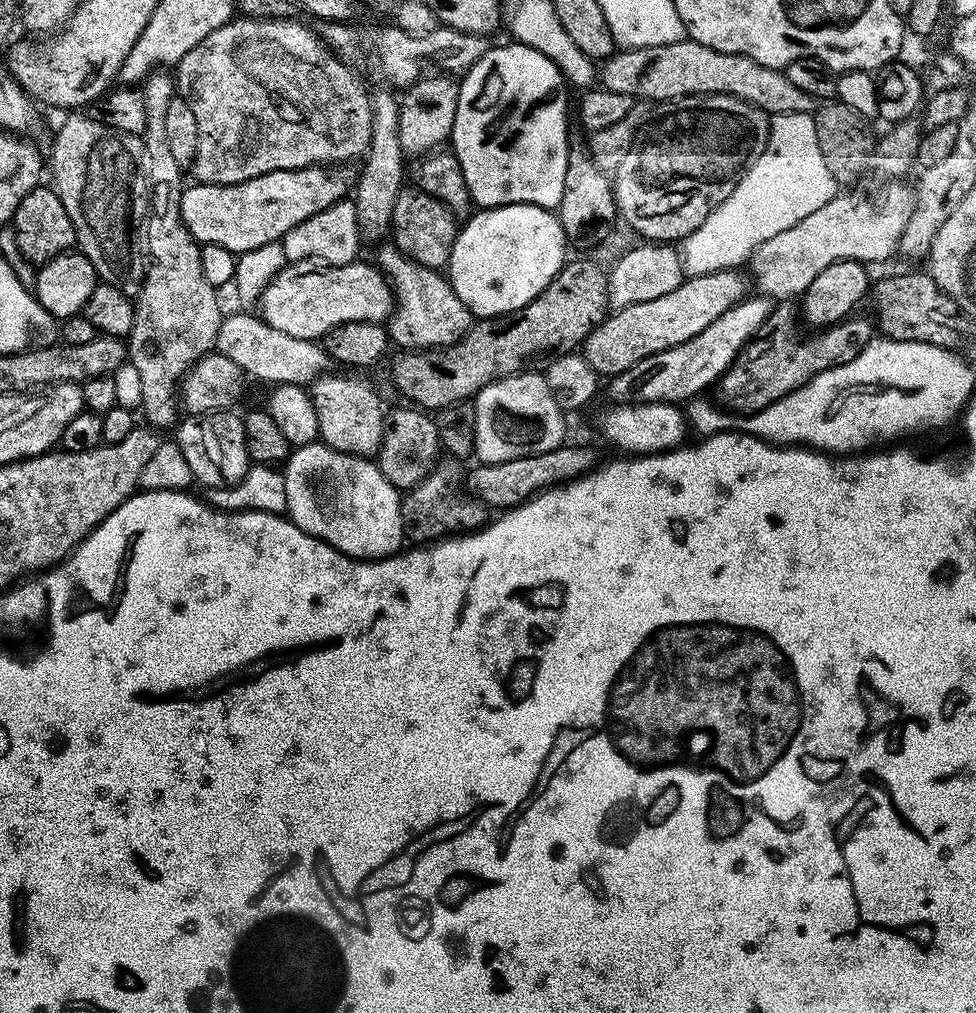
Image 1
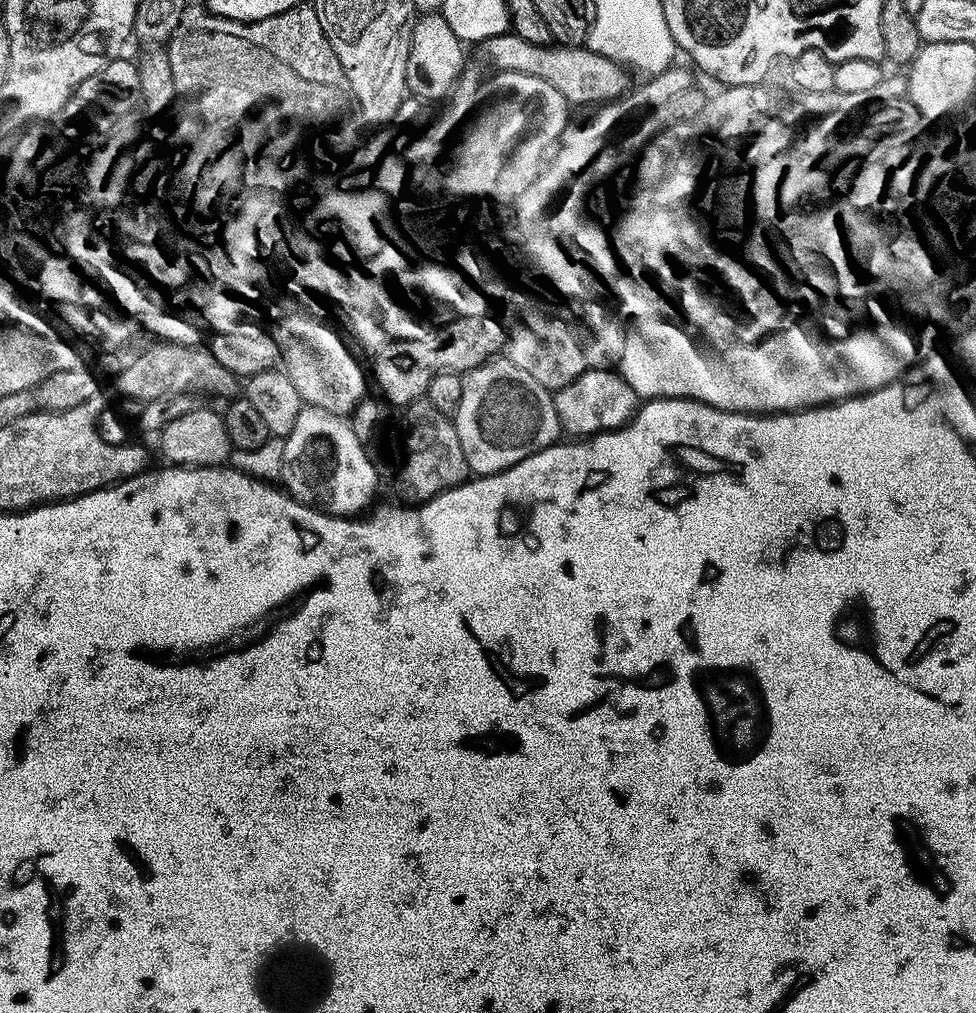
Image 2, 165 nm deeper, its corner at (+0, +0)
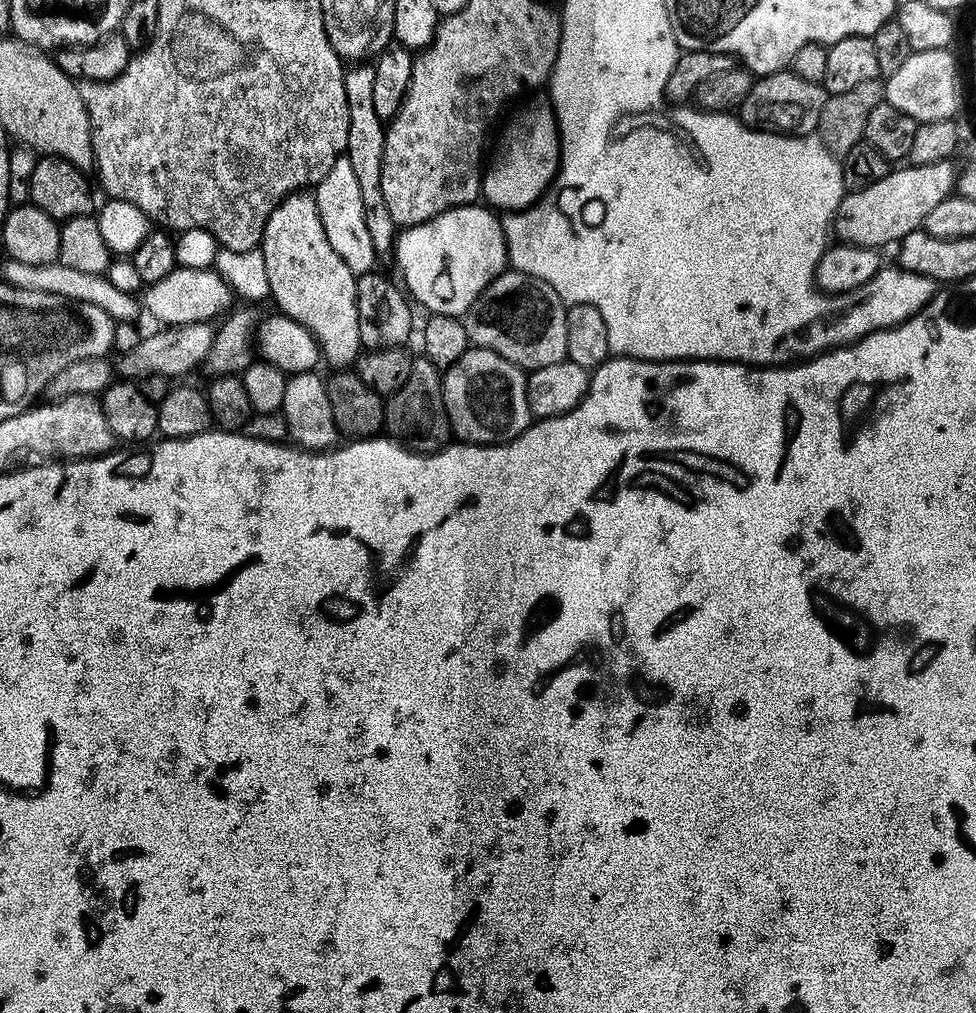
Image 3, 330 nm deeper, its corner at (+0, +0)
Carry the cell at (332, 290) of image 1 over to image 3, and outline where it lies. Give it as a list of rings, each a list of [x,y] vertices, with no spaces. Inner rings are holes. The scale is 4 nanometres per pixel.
[[[181,266],[171,271],[161,282],[149,285],[142,296],[145,311],[162,322],[161,325],[170,328],[200,322],[209,323],[213,321],[212,318],[227,313],[231,309],[232,300],[234,301],[232,288],[215,269],[193,269]]]

